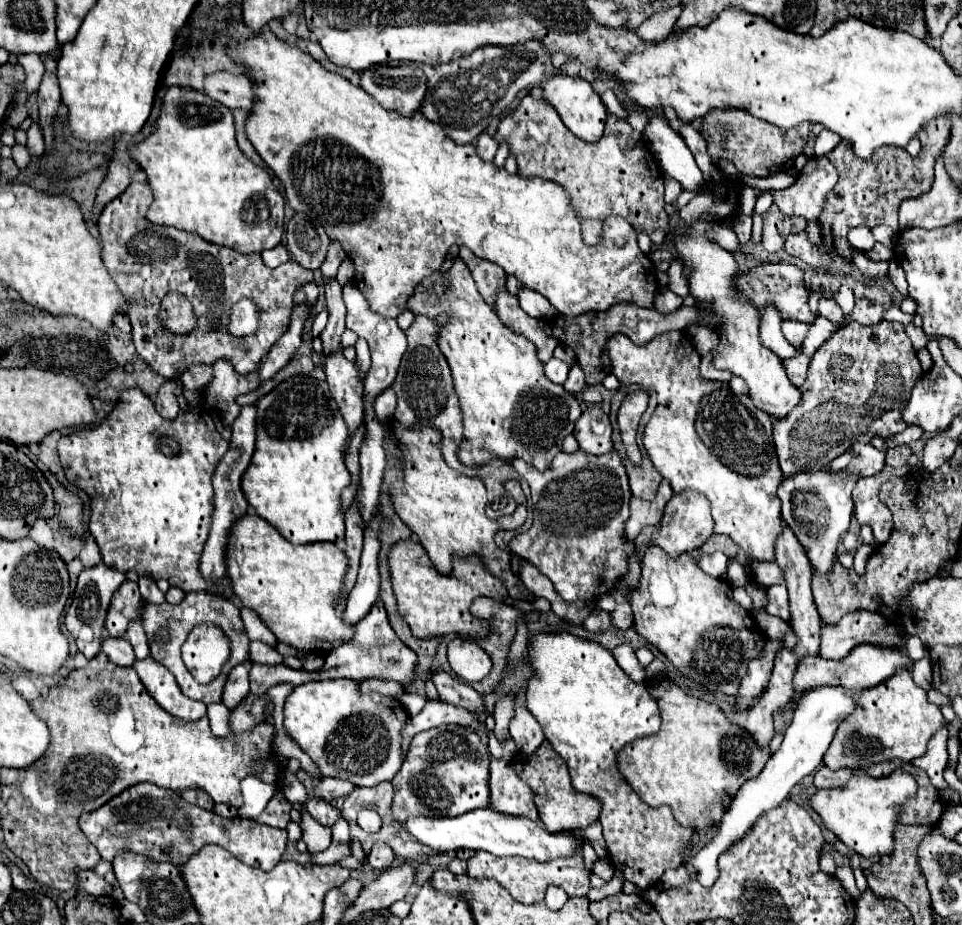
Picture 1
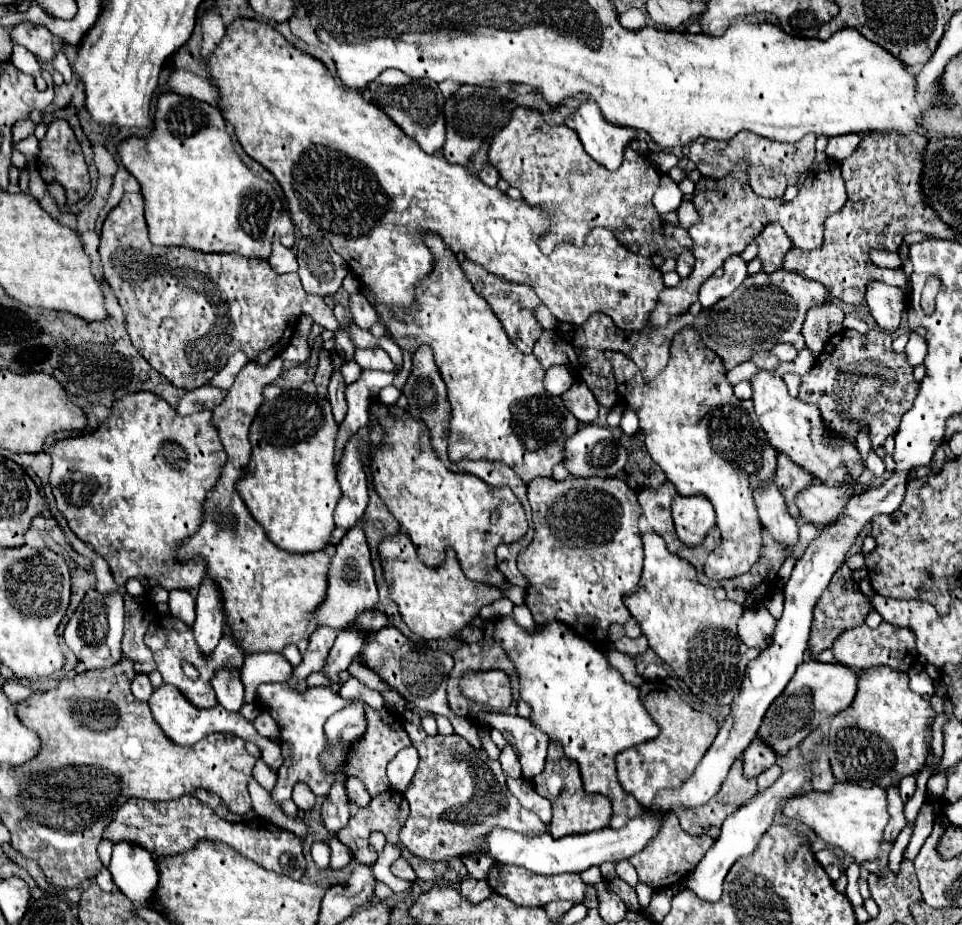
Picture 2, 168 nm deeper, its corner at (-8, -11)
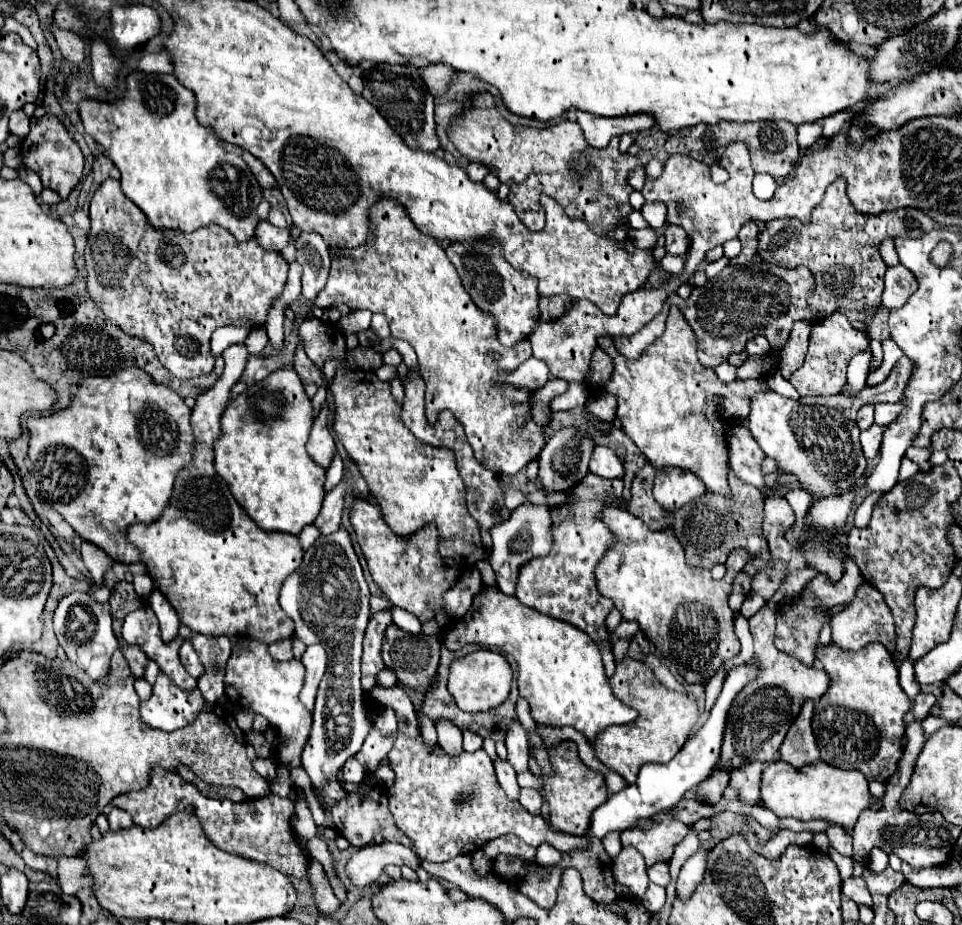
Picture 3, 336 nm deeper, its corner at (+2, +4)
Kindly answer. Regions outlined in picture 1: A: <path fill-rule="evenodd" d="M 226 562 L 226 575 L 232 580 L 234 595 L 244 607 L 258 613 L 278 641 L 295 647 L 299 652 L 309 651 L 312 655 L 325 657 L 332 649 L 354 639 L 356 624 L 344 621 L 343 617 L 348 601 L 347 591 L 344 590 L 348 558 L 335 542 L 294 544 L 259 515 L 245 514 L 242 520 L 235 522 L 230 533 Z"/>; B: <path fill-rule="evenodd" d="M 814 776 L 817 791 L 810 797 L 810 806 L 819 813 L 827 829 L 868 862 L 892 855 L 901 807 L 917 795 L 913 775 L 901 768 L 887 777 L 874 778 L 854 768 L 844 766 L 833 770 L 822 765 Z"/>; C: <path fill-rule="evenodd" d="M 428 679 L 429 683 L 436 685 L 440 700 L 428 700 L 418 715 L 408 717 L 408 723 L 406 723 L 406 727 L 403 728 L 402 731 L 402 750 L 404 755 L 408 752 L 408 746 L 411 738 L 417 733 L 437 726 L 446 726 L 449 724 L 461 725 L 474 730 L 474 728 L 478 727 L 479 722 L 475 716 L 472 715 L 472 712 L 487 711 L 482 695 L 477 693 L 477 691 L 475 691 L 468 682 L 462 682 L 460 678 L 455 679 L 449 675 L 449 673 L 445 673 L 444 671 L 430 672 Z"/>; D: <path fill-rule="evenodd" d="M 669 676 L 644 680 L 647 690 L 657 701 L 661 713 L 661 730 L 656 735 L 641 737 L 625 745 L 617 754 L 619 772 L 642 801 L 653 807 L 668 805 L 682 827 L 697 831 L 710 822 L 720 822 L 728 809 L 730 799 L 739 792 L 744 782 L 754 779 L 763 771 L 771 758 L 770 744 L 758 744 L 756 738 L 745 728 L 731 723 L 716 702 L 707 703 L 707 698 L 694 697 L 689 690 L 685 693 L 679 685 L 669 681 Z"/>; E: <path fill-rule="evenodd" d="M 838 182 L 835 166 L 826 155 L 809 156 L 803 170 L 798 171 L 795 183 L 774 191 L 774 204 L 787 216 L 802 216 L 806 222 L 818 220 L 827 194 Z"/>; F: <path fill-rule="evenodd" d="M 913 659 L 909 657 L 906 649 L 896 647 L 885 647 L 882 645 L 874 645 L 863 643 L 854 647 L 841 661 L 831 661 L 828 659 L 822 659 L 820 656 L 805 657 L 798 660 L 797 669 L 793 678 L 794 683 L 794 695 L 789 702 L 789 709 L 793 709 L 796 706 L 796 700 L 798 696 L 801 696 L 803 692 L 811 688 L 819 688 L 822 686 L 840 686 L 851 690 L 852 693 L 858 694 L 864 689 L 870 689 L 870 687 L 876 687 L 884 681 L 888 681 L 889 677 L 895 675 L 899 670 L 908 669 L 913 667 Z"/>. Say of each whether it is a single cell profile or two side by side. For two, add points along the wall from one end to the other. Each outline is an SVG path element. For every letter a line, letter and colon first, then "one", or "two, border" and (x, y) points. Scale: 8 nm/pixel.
A: one
B: two, border (855, 771), (844, 785), (817, 790)
C: two, border (439, 700), (458, 705), (471, 712)
D: one
E: one
F: one

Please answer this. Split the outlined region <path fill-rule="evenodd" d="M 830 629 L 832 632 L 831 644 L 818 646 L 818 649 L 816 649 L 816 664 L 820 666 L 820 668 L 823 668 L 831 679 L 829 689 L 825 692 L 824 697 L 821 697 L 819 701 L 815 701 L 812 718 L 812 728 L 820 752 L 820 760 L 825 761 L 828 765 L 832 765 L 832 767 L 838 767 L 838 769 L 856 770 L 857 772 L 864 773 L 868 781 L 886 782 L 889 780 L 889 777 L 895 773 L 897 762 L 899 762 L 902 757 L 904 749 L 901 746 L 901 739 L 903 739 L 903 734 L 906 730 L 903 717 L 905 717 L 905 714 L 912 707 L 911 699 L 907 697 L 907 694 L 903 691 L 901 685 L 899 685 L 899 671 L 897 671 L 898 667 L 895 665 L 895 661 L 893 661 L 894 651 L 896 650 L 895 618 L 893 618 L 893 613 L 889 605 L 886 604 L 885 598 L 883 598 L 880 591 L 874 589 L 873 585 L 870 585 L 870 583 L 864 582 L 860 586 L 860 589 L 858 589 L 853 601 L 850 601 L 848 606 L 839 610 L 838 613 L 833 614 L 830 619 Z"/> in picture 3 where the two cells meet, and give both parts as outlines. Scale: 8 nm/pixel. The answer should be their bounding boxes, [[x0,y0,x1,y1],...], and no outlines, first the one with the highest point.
[[830,582,896,654],[812,642,912,782]]

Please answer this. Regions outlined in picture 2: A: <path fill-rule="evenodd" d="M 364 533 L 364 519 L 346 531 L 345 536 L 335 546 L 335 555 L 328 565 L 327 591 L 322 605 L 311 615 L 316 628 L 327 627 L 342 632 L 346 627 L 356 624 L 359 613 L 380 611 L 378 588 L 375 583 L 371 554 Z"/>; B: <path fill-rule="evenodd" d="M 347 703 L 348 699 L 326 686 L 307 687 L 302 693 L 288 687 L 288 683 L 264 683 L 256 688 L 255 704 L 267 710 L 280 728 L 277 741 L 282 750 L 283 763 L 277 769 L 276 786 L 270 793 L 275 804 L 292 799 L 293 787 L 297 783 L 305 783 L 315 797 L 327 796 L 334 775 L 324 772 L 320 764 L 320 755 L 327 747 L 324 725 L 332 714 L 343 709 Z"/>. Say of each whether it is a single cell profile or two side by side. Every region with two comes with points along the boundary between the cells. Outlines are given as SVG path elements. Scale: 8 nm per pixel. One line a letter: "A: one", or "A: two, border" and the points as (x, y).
A: one
B: one

